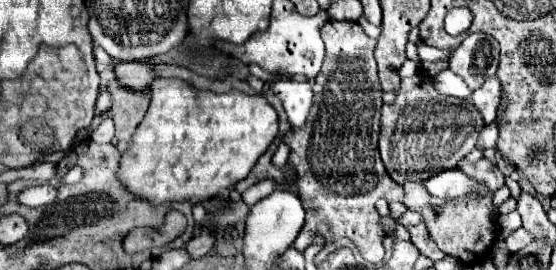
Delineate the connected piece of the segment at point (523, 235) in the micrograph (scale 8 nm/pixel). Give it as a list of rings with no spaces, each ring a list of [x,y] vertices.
[[[518,228],[518,230],[514,230],[508,238],[506,238],[506,250],[508,250],[508,254],[514,254],[514,252],[518,252],[518,250],[522,250],[526,244],[530,244],[534,238],[524,230],[524,228]]]

